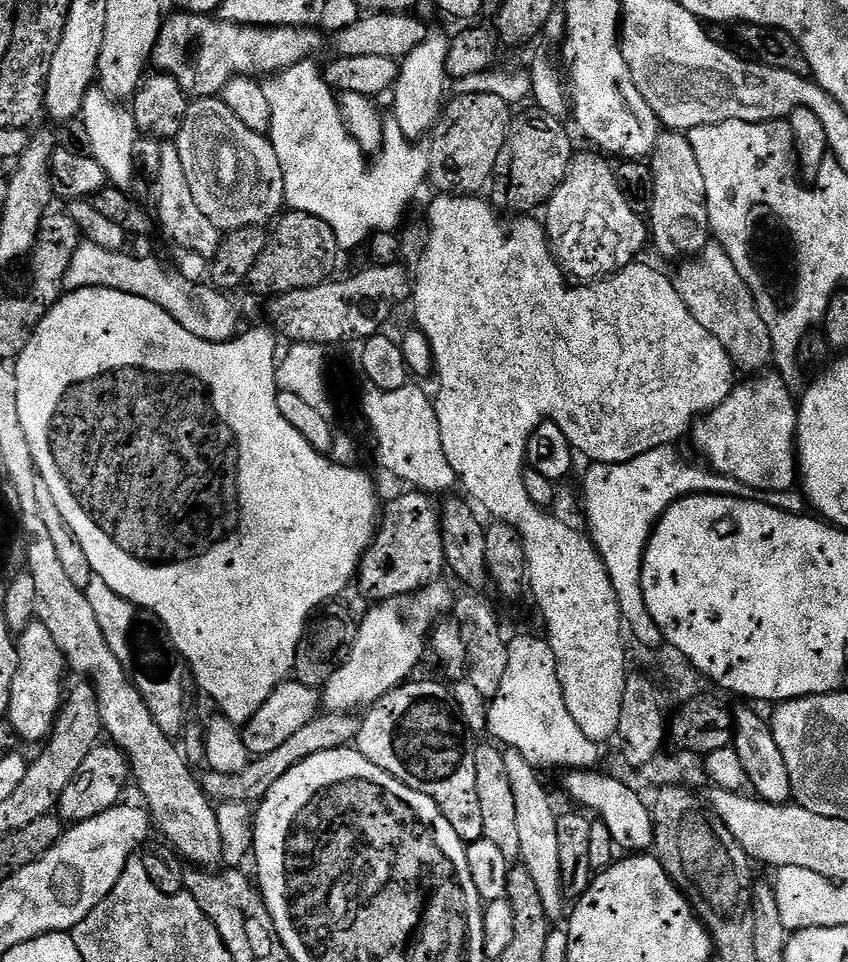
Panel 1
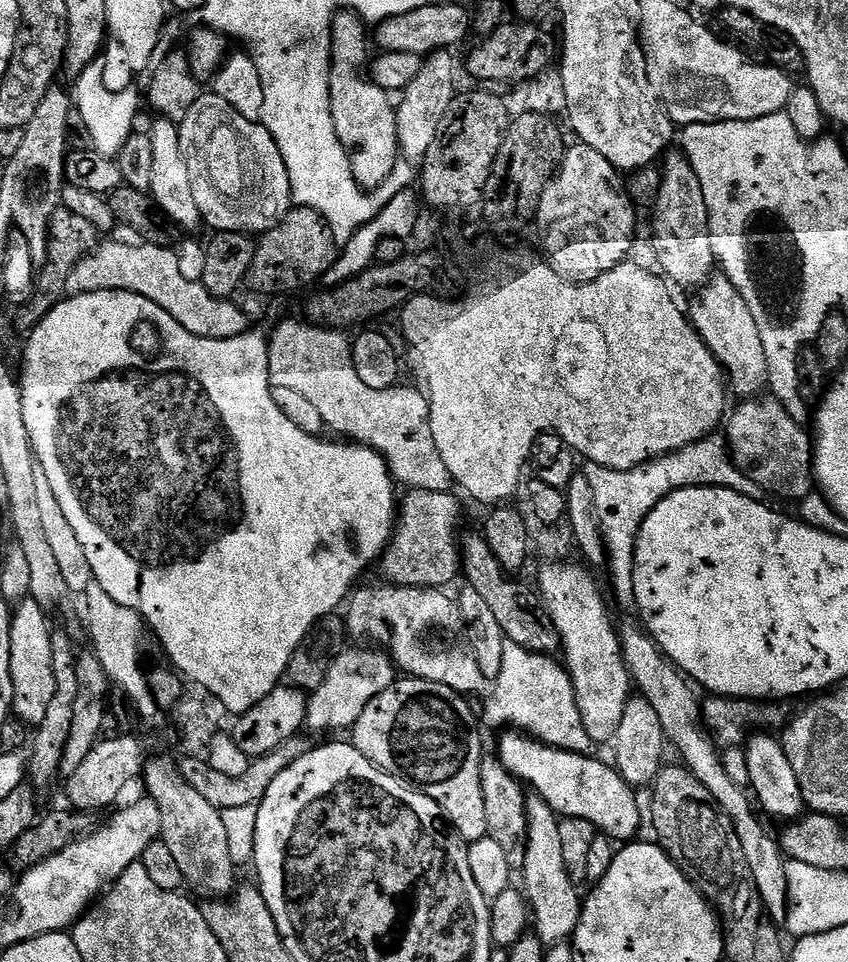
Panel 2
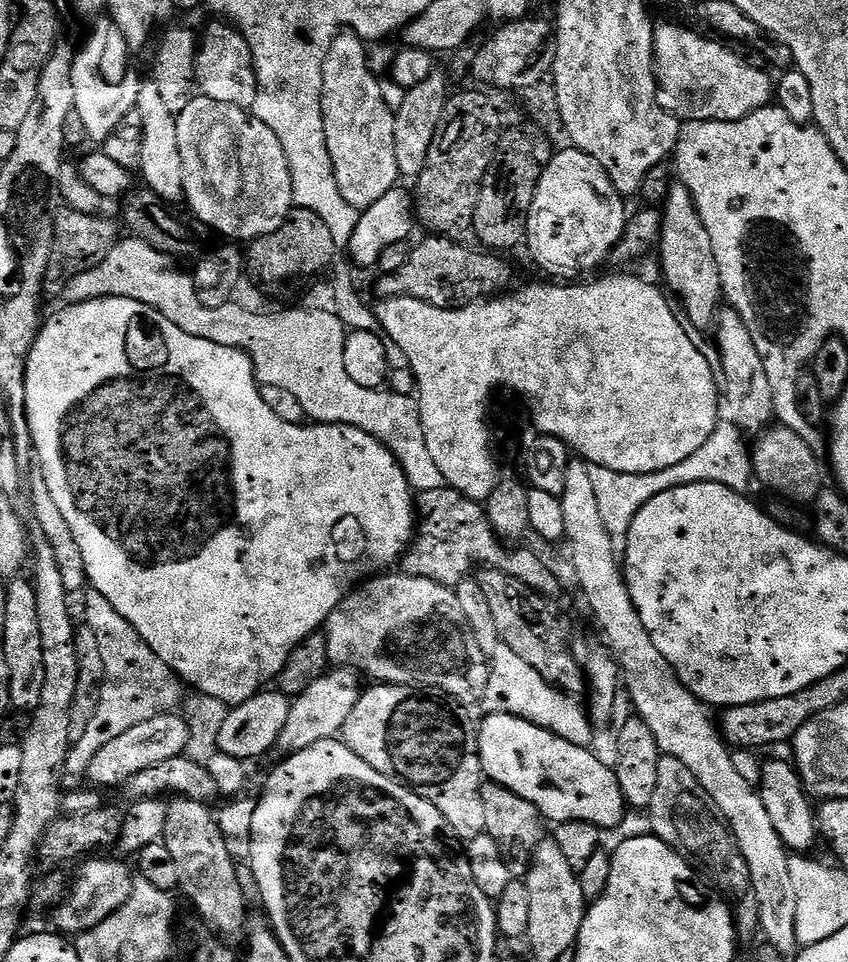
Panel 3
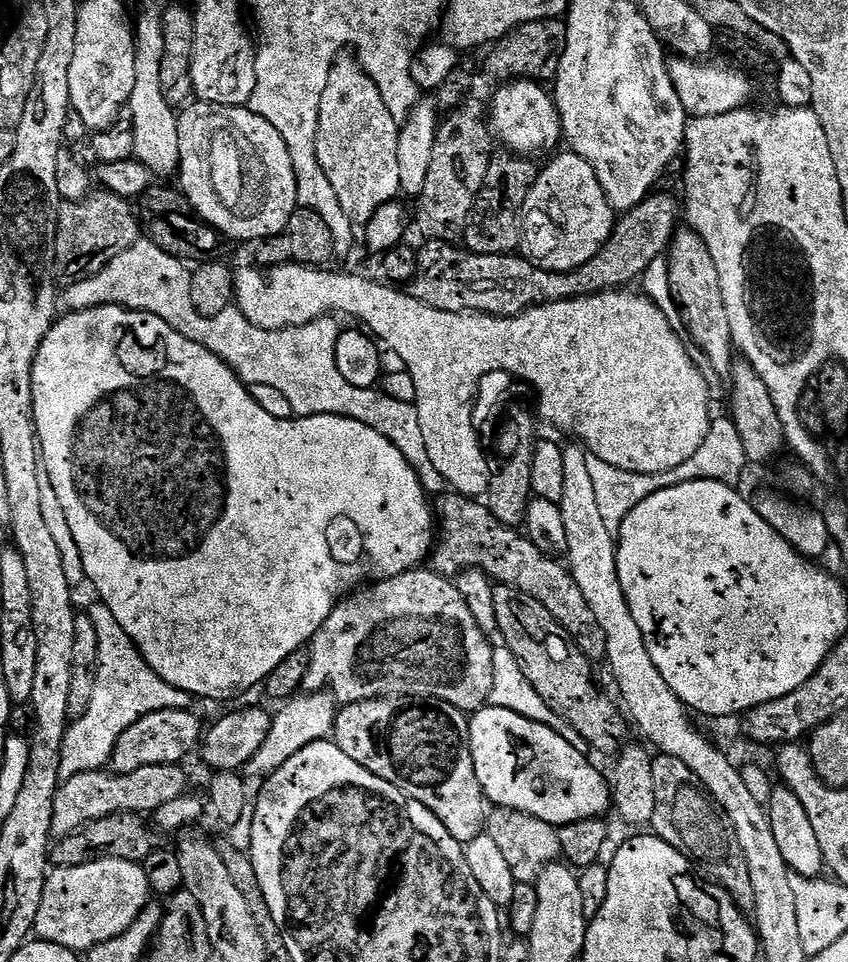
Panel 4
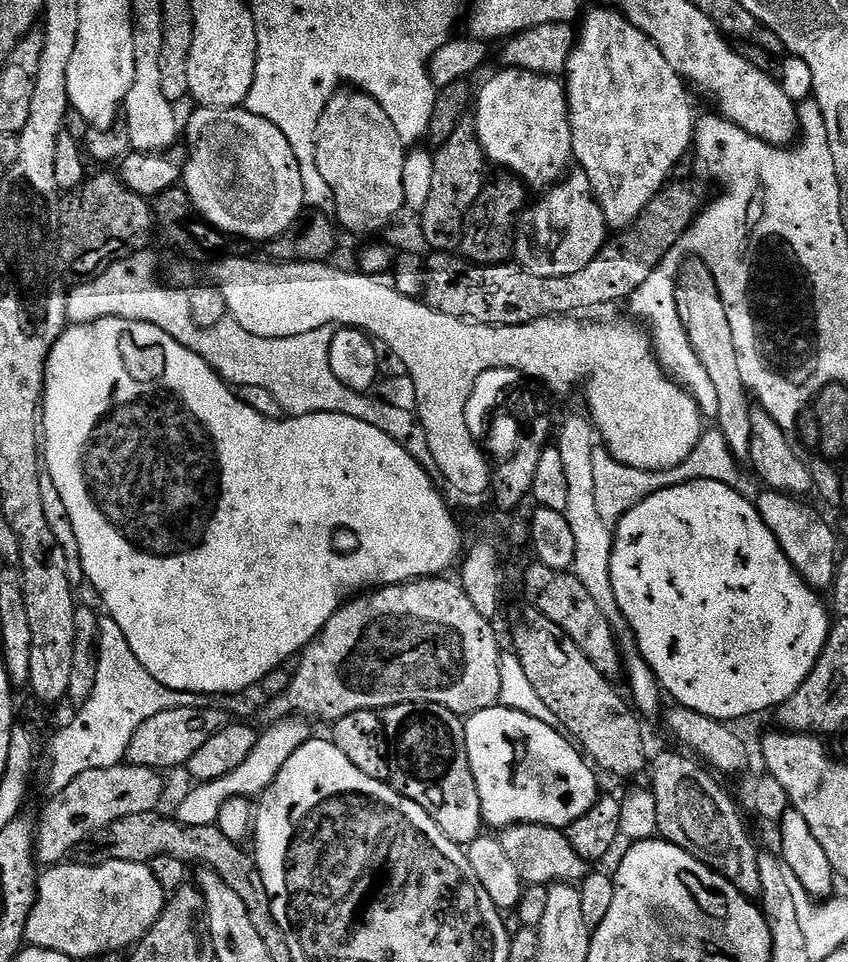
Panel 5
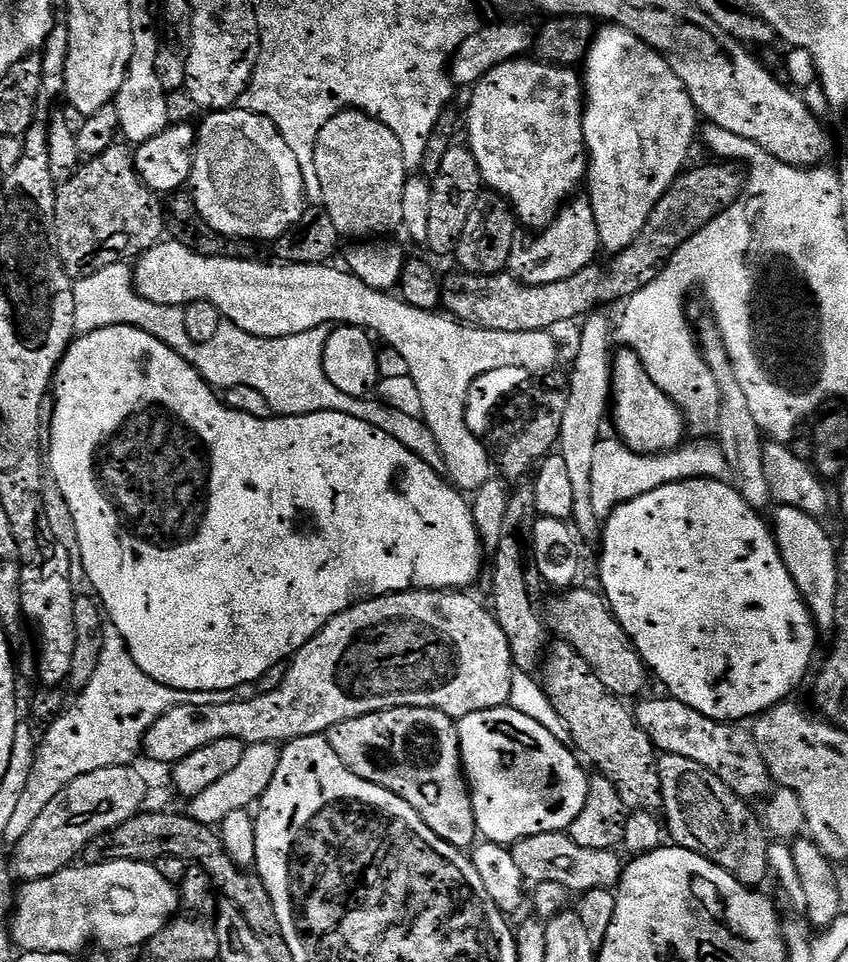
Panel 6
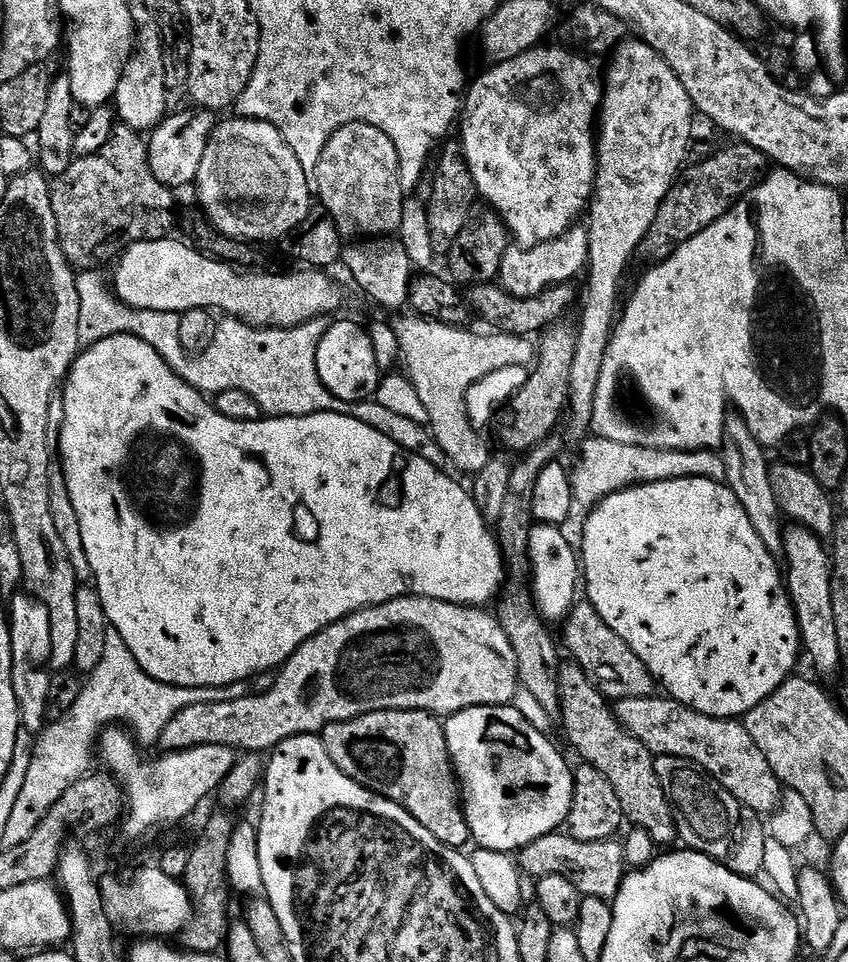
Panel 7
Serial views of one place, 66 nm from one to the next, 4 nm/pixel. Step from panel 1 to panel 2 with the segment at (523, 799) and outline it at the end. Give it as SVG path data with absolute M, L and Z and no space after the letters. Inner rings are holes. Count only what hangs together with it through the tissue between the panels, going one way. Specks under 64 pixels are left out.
M529 795L526 802L528 840L520 875L524 878L522 886L532 913L535 935L546 946L551 946L567 941L576 931L582 910L582 898L578 896L579 889L566 871L558 831L558 814L538 795Z

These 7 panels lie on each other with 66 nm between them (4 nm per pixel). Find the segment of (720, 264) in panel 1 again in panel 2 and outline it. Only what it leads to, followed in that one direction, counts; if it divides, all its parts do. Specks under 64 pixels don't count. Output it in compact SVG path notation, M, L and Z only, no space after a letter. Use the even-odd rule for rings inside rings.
M723 274L713 275L712 279L695 293L696 301L690 308L692 327L706 342L706 346L716 356L716 361L730 385L730 392L739 398L756 398L760 391L768 388L768 367L766 349L762 347L762 338L758 334L758 322L746 306L746 298L738 294L734 282Z

